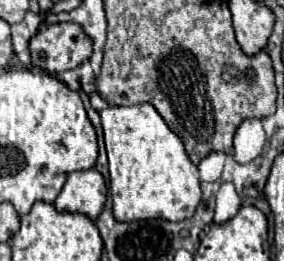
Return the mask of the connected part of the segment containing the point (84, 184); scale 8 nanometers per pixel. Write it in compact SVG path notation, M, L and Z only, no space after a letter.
M96 169L74 171L68 175L68 181L62 187L58 199L54 201L54 207L58 211L80 213L96 221L104 207L106 193L106 181Z

